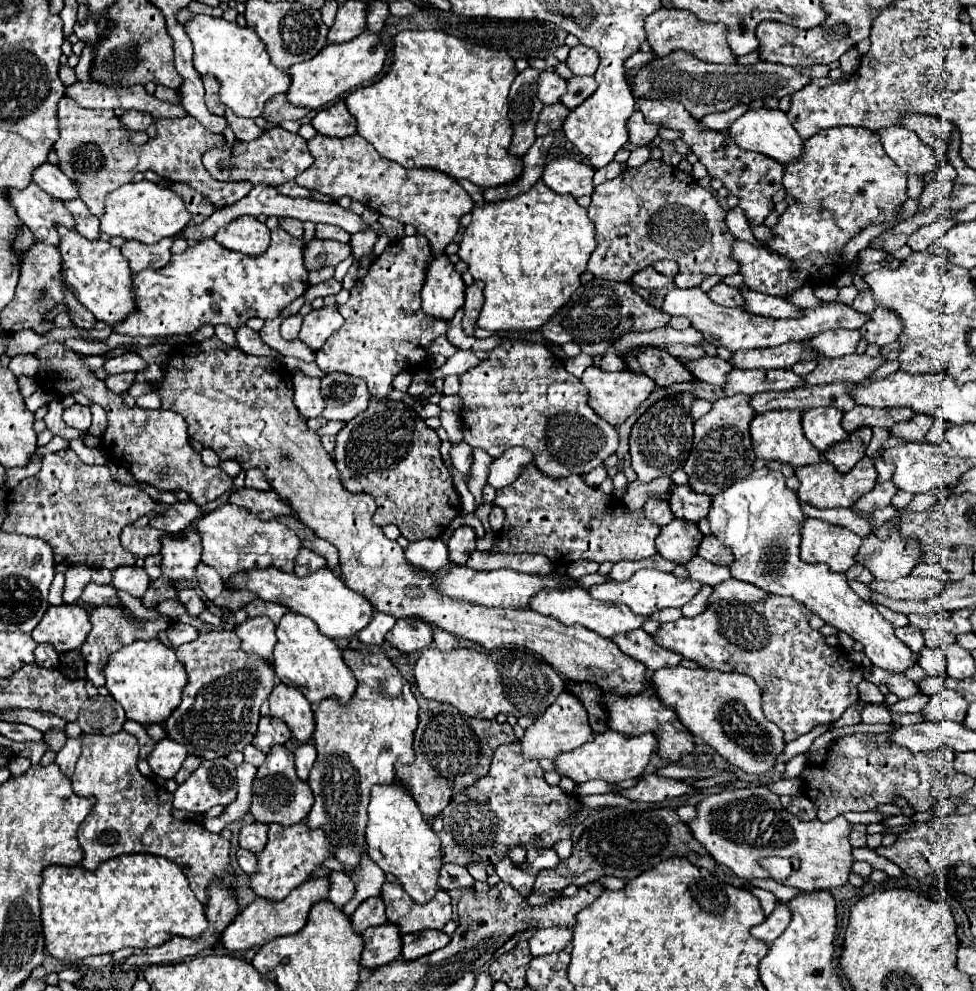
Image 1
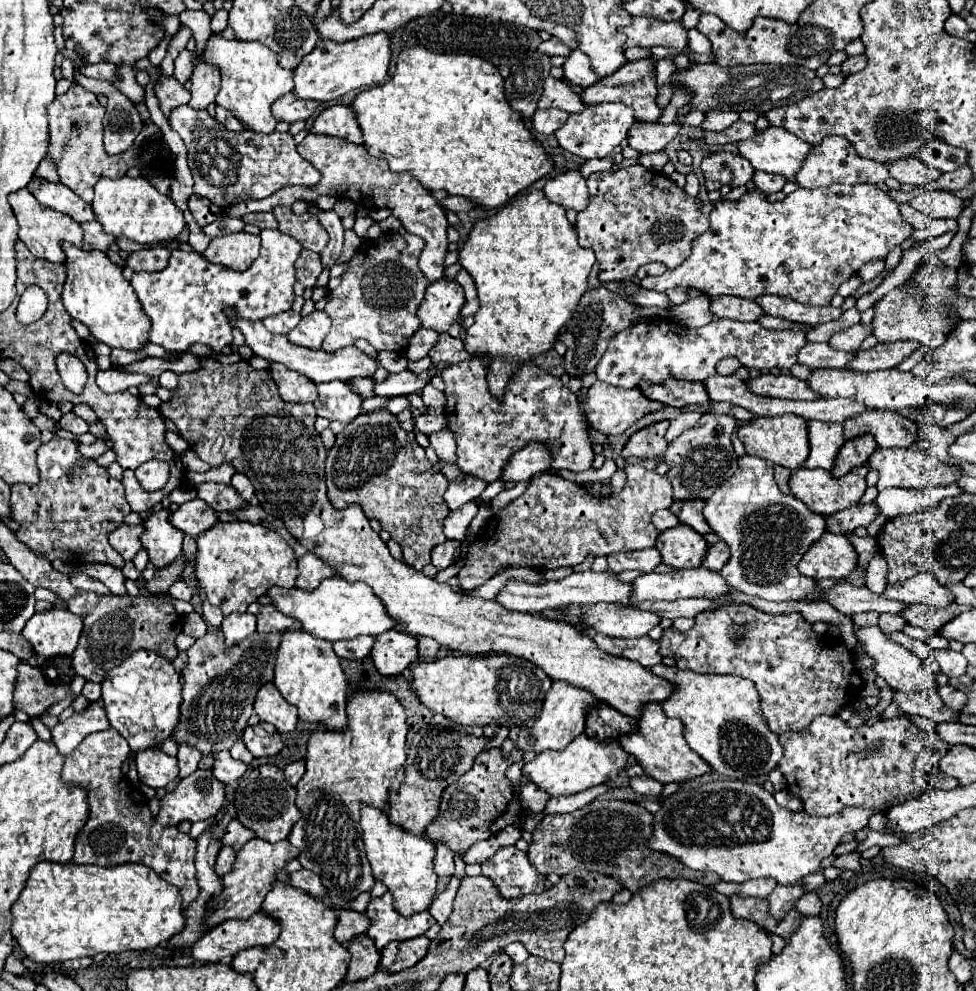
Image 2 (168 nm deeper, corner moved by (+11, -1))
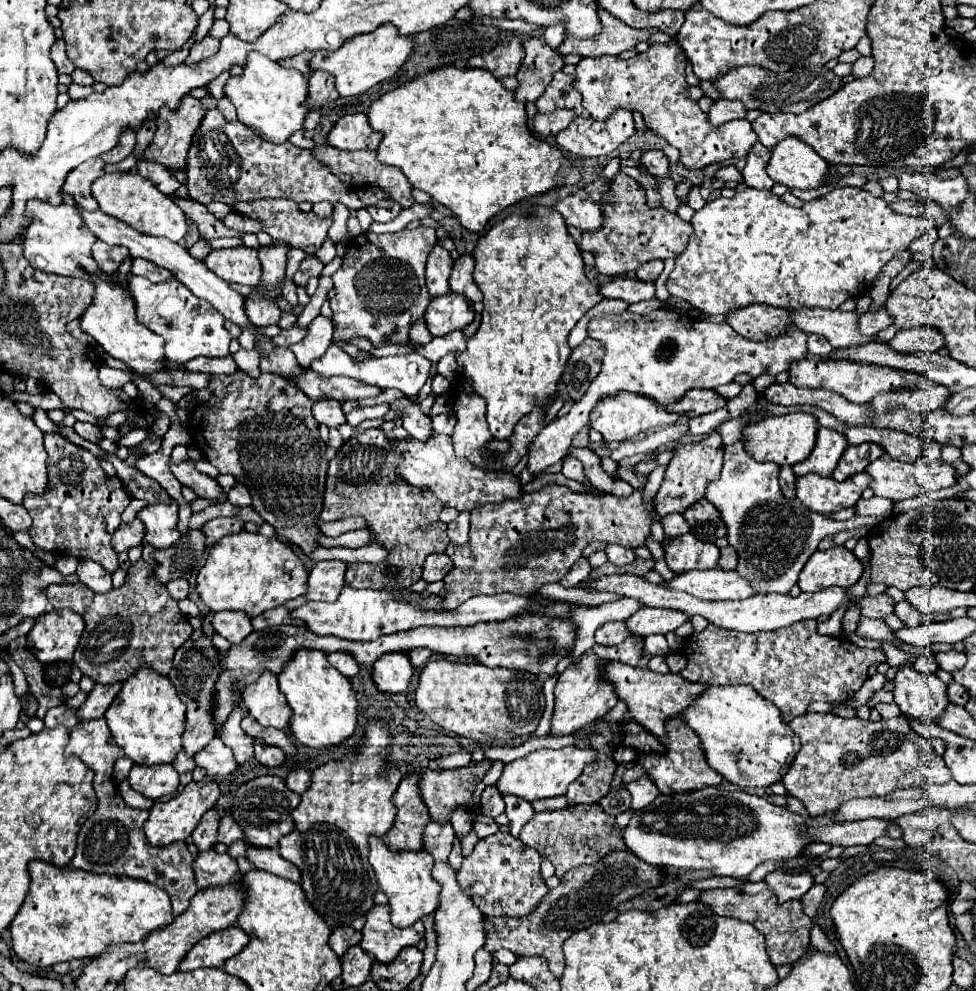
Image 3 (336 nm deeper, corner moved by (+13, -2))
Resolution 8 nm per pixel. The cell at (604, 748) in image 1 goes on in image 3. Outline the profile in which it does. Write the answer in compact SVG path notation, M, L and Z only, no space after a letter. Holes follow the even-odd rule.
M567 745L561 749L539 749L521 759L515 759L513 763L507 763L501 779L497 781L497 789L501 793L519 795L525 801L537 801L537 799L565 795L567 787L579 777L579 773L583 773L585 765L591 765L595 759L597 759L597 749L593 749L593 747L581 749L577 745Z

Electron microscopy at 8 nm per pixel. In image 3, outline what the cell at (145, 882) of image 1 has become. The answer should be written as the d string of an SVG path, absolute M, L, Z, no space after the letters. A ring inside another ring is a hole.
M31 861L29 875L29 893L9 927L13 951L29 965L51 967L55 963L71 959L93 959L113 943L137 943L151 931L163 929L173 921L169 895L163 889L149 885L149 881L137 881L133 877L117 875L95 875L73 867L55 867L47 861Z

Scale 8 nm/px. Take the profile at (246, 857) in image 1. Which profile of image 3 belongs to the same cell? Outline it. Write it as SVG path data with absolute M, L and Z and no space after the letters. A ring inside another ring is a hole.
M217 851L199 853L193 863L193 871L199 889L227 885L239 875L237 861L229 853L217 853Z

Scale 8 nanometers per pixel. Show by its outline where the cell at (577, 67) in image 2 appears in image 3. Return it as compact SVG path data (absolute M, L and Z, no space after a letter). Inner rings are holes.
M653 43L645 53L637 53L627 61L615 55L601 55L595 59L583 57L575 67L575 89L583 95L583 107L593 119L605 119L615 109L641 111L647 127L665 137L669 145L677 147L681 151L681 163L689 169L745 157L757 141L751 123L747 119L735 119L721 127L711 127L707 115L685 95L685 63L687 57L675 43Z

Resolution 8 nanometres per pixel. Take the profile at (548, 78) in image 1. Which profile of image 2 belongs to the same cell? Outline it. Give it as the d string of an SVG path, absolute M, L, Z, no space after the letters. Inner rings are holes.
M547 78L543 86L543 94L539 98L539 108L561 108L569 114L583 112L585 104L581 102L581 96L565 82L565 80L555 80Z

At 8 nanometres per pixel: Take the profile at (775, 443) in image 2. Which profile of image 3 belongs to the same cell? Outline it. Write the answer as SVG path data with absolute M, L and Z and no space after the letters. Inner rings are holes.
M795 411L779 417L765 417L753 425L747 425L743 429L743 445L745 451L755 461L773 461L777 465L795 465L799 461L805 461L815 445L815 433L819 429L817 419L811 413Z

